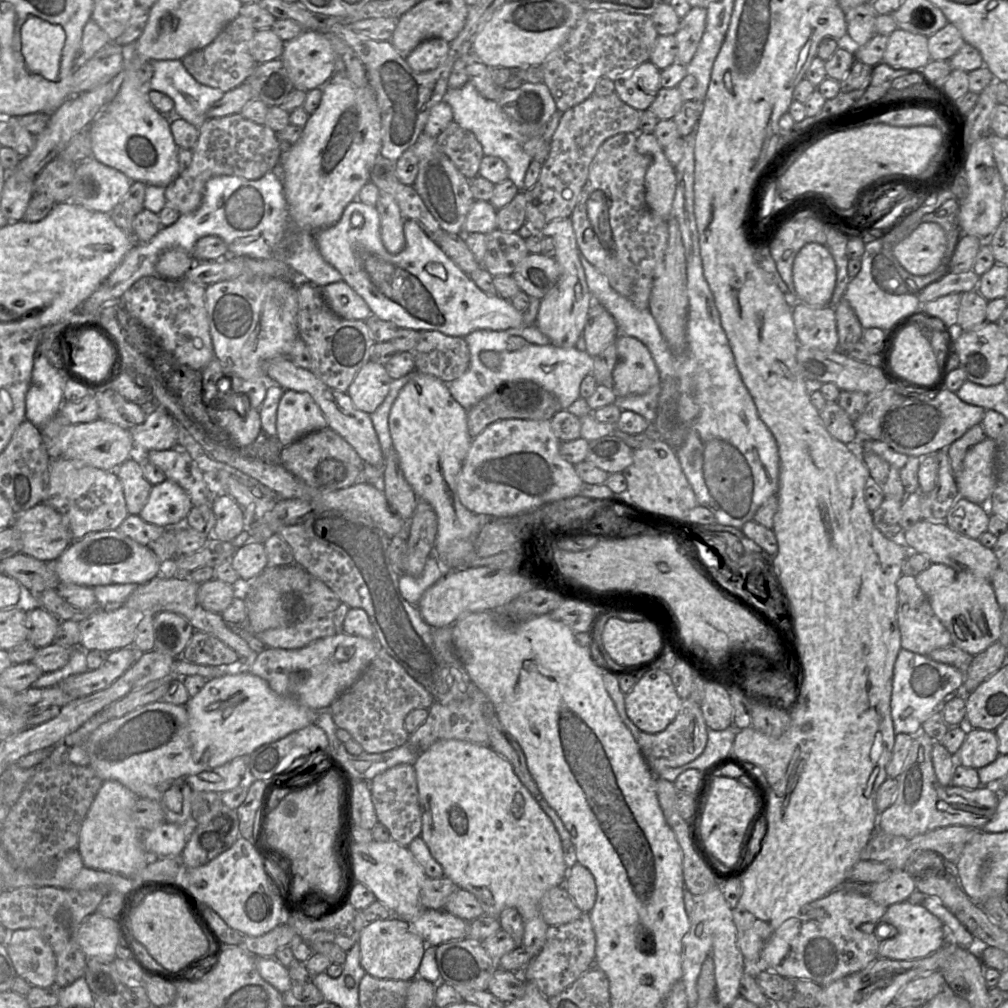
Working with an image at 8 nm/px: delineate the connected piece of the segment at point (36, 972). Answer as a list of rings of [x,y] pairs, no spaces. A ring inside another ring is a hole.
[[[31,928],[11,932],[6,947],[18,976],[32,986],[55,986],[56,957],[39,930]]]

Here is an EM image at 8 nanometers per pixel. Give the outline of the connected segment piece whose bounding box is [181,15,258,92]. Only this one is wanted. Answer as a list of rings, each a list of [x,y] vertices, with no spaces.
[[[238,15],[209,45],[186,55],[181,59],[182,63],[199,83],[223,92],[234,89],[242,84],[258,65],[250,54],[250,42],[256,31],[248,18]]]

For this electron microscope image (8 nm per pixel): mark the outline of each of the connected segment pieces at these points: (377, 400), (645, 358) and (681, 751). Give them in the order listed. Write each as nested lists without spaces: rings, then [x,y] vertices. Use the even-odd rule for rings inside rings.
[[[368,361],[357,372],[346,393],[357,409],[371,414],[384,401],[391,381],[384,365]]]
[[[619,335],[615,345],[617,362],[612,372],[612,389],[617,397],[641,395],[661,383],[655,361],[640,340]]]
[[[683,699],[676,717],[662,732],[649,734],[640,731],[637,743],[650,770],[656,775],[665,769],[688,764],[699,757],[706,747],[707,734],[708,727],[700,705],[690,699]]]

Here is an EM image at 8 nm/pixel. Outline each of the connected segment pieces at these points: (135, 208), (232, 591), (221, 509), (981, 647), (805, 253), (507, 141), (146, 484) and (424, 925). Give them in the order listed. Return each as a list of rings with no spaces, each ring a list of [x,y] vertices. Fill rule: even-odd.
[[[132,181],[128,192],[109,212],[114,223],[127,233],[133,233],[133,220],[144,209],[146,187],[141,181]]]
[[[213,578],[200,584],[197,601],[204,609],[221,614],[238,594],[239,586]]]
[[[219,494],[211,503],[215,516],[213,536],[232,541],[244,530],[243,513],[239,505],[227,494]]]
[[[932,563],[916,577],[918,587],[928,597],[931,607],[951,635],[952,645],[976,656],[997,642],[1001,633],[1002,611],[997,602],[991,581],[980,578],[966,571],[956,571],[941,563]]]
[[[819,243],[806,244],[793,263],[793,283],[802,302],[811,307],[828,305],[836,285],[836,263]]]
[[[469,81],[460,88],[448,88],[442,101],[451,106],[453,121],[475,135],[482,146],[484,156],[501,158],[508,167],[508,179],[520,191],[524,190],[524,178],[532,157],[523,150],[527,139],[522,127],[512,121],[497,102],[484,98]]]
[[[135,453],[115,470],[123,486],[128,513],[132,515],[139,515],[153,486],[143,474],[143,455]]]
[[[425,909],[409,923],[427,945],[435,947],[467,936],[468,922],[445,910]]]

